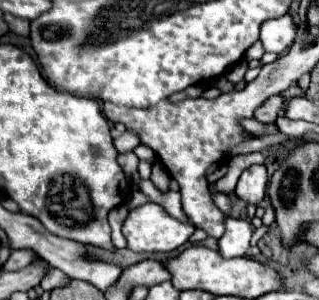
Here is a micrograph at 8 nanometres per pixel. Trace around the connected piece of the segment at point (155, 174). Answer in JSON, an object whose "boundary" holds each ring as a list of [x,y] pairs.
{"boundary":[[[153,164],[153,172],[151,172],[151,180],[153,180],[153,184],[161,190],[161,192],[167,192],[169,190],[169,174],[167,174],[167,170],[161,166],[161,164]]]}

